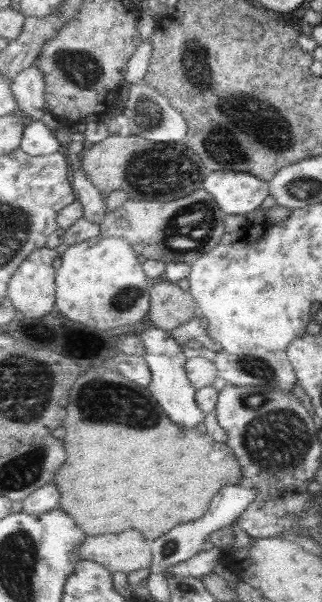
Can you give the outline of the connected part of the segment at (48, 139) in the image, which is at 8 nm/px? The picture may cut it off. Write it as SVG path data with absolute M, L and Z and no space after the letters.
M41 120L27 121L21 149L33 156L49 156L59 150L65 149L63 142L57 139L55 131Z

